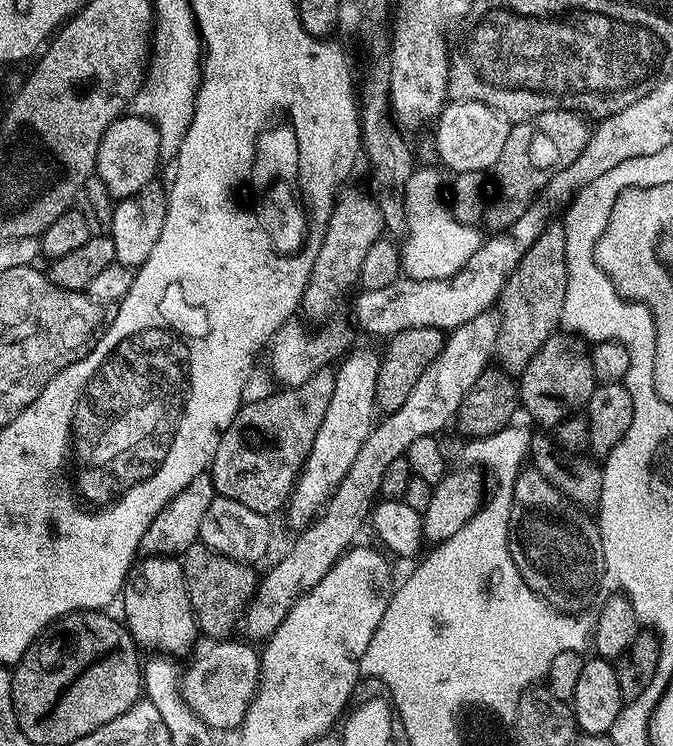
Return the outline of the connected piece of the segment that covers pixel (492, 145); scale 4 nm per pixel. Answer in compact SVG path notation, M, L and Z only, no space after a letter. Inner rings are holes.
M454 100L445 104L440 111L439 120L435 121L436 152L440 160L449 168L449 173L482 172L495 169L498 154L506 146L506 134L510 121L490 106L473 100Z

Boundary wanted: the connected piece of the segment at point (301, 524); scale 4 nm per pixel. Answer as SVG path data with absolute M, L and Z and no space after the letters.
M360 348L357 352L350 353L341 362L340 368L335 369L334 394L330 394L330 402L326 406L322 426L314 438L310 454L304 459L304 467L296 477L296 486L292 489L286 505L288 524L296 528L295 530L307 528L325 511L328 499L336 493L342 478L346 478L350 466L354 466L354 458L358 458L358 450L362 450L362 442L366 442L366 438L377 423L376 383L380 358L379 351Z

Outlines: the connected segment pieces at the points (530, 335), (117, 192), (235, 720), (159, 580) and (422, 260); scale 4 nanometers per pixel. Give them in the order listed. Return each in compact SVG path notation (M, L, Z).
M549 223L530 250L519 260L519 266L511 273L501 292L498 309L502 314L495 355L505 369L523 371L546 341L561 325L561 314L565 304L568 285L566 266L566 242L563 225Z
M125 114L115 120L102 134L102 142L98 146L95 175L100 177L109 196L116 200L124 200L130 194L138 194L138 190L142 190L142 186L146 186L152 180L157 179L156 167L161 166L161 164L159 134L155 126L145 117Z
M236 639L209 643L209 648L189 668L183 669L180 678L180 693L186 706L213 730L239 729L260 685L260 652L252 649L255 647L251 643Z
M144 556L129 572L124 582L123 600L123 623L141 649L152 648L148 650L155 650L157 653L167 654L173 658L181 658L180 656L186 655L195 646L196 636L198 637L196 615L190 606L188 587L184 581L184 565L179 559L170 556Z
M417 167L402 195L408 211L408 237L402 243L403 275L410 280L449 280L479 250L481 229L456 220L445 193L440 193L440 176L432 168Z

